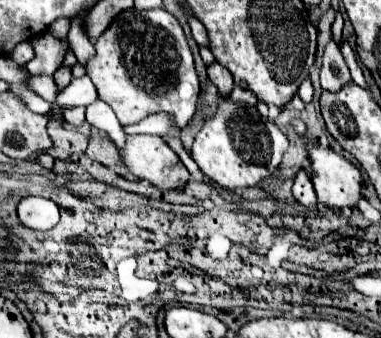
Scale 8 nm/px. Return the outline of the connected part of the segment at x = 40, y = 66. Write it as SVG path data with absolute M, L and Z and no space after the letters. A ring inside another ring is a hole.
M42 33L31 40L35 55L30 63L24 65L24 69L31 76L47 75L53 76L54 71L62 65L62 59L66 51L70 49L70 43L64 39L54 39L50 33Z

